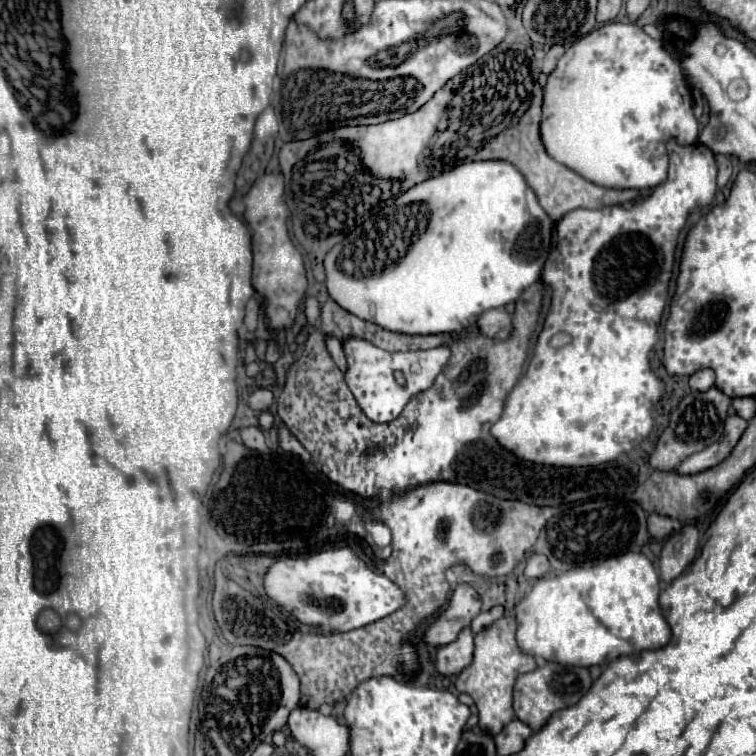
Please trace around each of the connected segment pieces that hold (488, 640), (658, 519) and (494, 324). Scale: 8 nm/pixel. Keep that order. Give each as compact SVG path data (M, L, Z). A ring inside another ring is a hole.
M508 616L496 620L492 626L478 632L474 638L474 644L476 644L474 662L468 668L464 668L454 682L458 692L466 692L474 698L478 706L478 718L480 718L478 726L484 734L490 734L490 736L496 736L508 722L514 720L512 688L514 688L516 676L524 672L532 672L536 668L534 658L530 654L524 654L518 648L514 634L516 634L516 620Z
M650 514L648 516L648 532L650 536L654 536L656 540L664 540L670 534L678 532L682 528L682 524L678 520L672 520L668 516L660 516L660 514Z
M504 308L488 310L480 314L480 318L476 320L476 326L484 336L504 340L512 332L512 316Z

